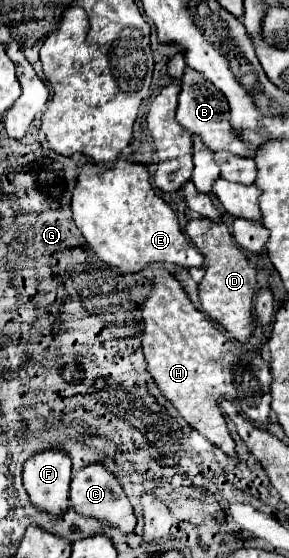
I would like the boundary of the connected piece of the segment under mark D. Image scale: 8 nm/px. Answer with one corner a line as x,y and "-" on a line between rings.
207,218
191,220
185,228
191,242
199,248
199,252
205,258
205,278
199,284
199,298
203,304
203,310
221,324
235,340
247,342
253,334
255,322
253,322
253,296
257,290
255,270
249,266
249,260
241,248
233,242
231,232
223,222
215,224

